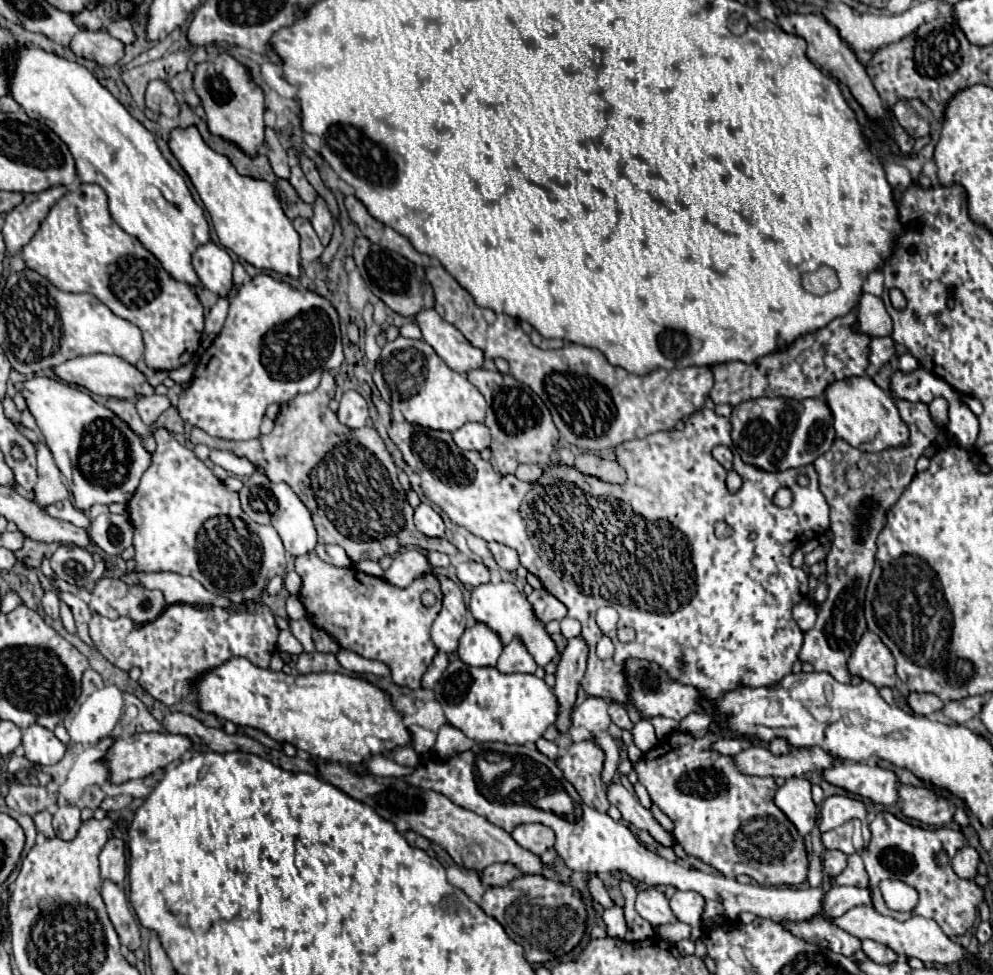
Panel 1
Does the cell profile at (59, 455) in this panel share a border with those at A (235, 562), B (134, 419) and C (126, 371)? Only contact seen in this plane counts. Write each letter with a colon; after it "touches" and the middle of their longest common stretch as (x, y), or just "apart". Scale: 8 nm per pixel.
A: touches (140, 478)
B: touches (123, 421)
C: touches (76, 386)

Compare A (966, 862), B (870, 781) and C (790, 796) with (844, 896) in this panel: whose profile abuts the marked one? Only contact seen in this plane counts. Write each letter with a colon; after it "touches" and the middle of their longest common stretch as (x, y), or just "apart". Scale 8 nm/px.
A: apart
B: apart
C: apart

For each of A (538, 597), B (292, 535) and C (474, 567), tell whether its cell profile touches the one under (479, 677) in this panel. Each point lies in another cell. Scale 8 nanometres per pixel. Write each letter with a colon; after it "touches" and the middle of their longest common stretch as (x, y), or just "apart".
A: apart
B: apart
C: apart

